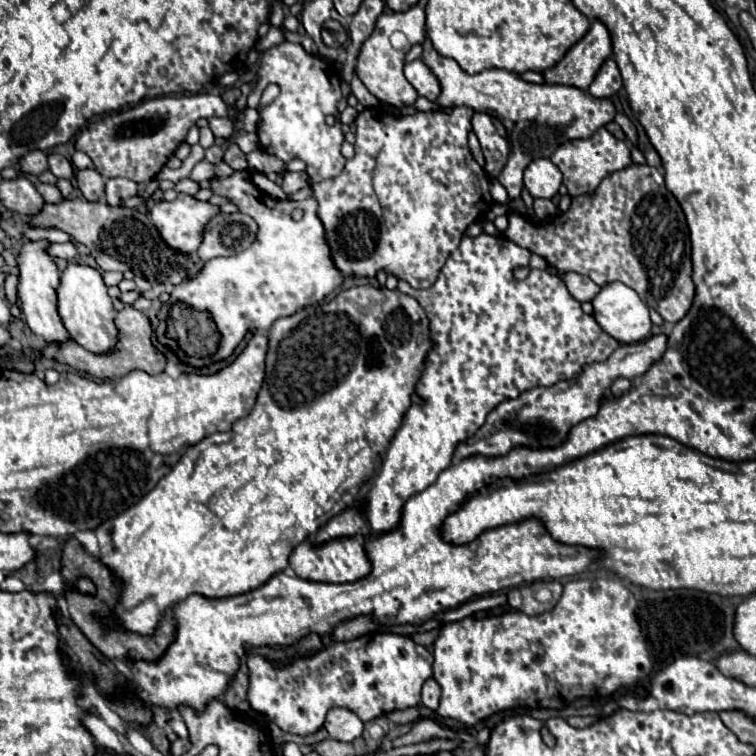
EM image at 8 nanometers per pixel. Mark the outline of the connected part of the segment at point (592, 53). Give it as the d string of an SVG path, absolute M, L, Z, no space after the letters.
M593 21L587 35L575 43L555 67L543 73L545 83L571 85L587 91L595 73L611 53L611 35L607 27L601 21Z

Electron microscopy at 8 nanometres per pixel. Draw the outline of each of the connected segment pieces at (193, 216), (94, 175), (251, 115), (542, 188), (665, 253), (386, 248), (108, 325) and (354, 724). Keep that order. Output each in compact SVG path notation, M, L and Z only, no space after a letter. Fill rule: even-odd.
M179 193L171 203L163 199L157 201L151 209L151 221L171 249L179 249L179 253L195 253L201 243L203 227L217 213L217 205Z
M79 169L75 173L75 179L77 179L77 185L79 185L79 191L83 193L83 197L87 201L103 201L105 181L95 169Z
M251 107L245 109L245 115L243 115L243 129L247 133L255 133L255 129L258 128L258 122L260 121L259 113Z
M535 159L523 179L533 199L553 199L561 187L561 171L549 159Z
M631 165L631 167L627 167L627 169L623 169L623 171L611 173L611 175L605 177L603 183L597 187L595 195L575 197L575 199L573 199L573 205L571 205L571 209L569 209L567 213L561 213L561 215L557 215L551 218L551 220L549 219L549 221L533 224L532 221L525 221L523 217L509 215L509 227L507 227L505 235L507 235L513 243L517 243L519 247L525 247L525 249L529 249L529 251L533 251L533 253L539 253L541 257L544 257L548 265L557 267L561 273L565 273L565 271L577 271L577 273L581 273L581 275L591 277L599 287L603 287L603 285L607 285L607 283L611 283L611 281L621 281L621 283L625 283L625 285L631 287L649 307L657 309L667 323L677 323L677 321L681 321L681 319L687 315L687 309L691 309L691 301L693 301L693 297L695 297L695 283L693 283L693 279L691 279L691 275L693 275L693 261L691 261L689 227L687 227L685 213L683 213L681 205L677 203L677 199L675 199L673 195L669 197L669 189L665 187L663 175L661 175L661 171L655 169L655 167L649 167L649 165Z
M465 105L451 109L451 113L427 111L393 117L381 109L365 109L357 115L355 157L347 161L345 169L335 179L311 185L313 197L319 203L317 215L325 227L331 261L345 277L355 275L373 279L379 271L385 271L387 275L407 281L415 289L427 289L435 283L447 257L459 247L467 227L475 223L487 207L493 205L489 177L473 159L467 145L473 115L475 111ZM375 183L383 183L383 191L375 191Z
M69 263L65 267L57 289L57 311L69 337L75 339L87 351L105 353L115 345L117 341L117 329L113 323L115 309L111 297L107 295L107 287L101 279L101 273L97 269L79 263Z
M341 707L331 709L327 713L323 727L327 729L331 739L343 741L343 743L351 743L351 741L359 739L363 733L363 721L355 713L341 709Z

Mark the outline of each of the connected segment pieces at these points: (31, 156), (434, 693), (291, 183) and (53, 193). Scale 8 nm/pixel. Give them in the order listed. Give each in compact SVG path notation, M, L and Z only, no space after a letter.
M31 151L19 159L19 169L29 175L39 175L47 169L47 155L43 151Z
M427 679L425 683L423 683L423 691L421 691L421 703L425 705L425 707L429 707L429 709L437 709L437 705L439 705L439 695L441 695L441 691L439 691L439 685L433 681L433 679Z
M285 173L285 177L283 177L283 191L285 193L295 193L295 191L299 191L299 189L303 189L303 187L307 187L309 185L309 177L307 177L307 173Z
M37 183L35 189L39 189L39 195L47 201L47 203L59 203L63 201L63 197L59 195L57 187L55 185L47 185L47 183Z

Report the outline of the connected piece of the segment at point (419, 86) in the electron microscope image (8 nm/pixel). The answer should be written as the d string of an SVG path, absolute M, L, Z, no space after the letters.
M415 59L405 65L405 79L413 85L413 89L421 97L427 97L429 101L435 101L437 95L441 93L437 77L425 67L425 63L421 59Z

